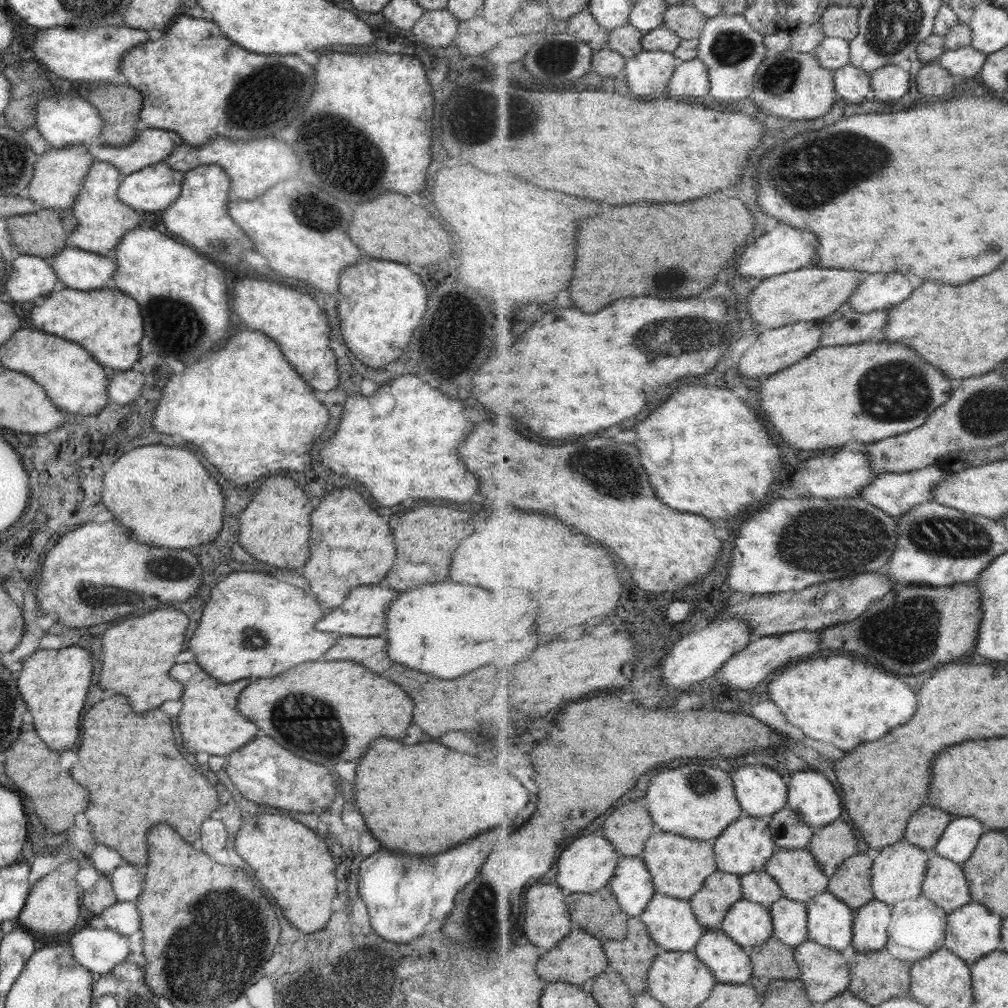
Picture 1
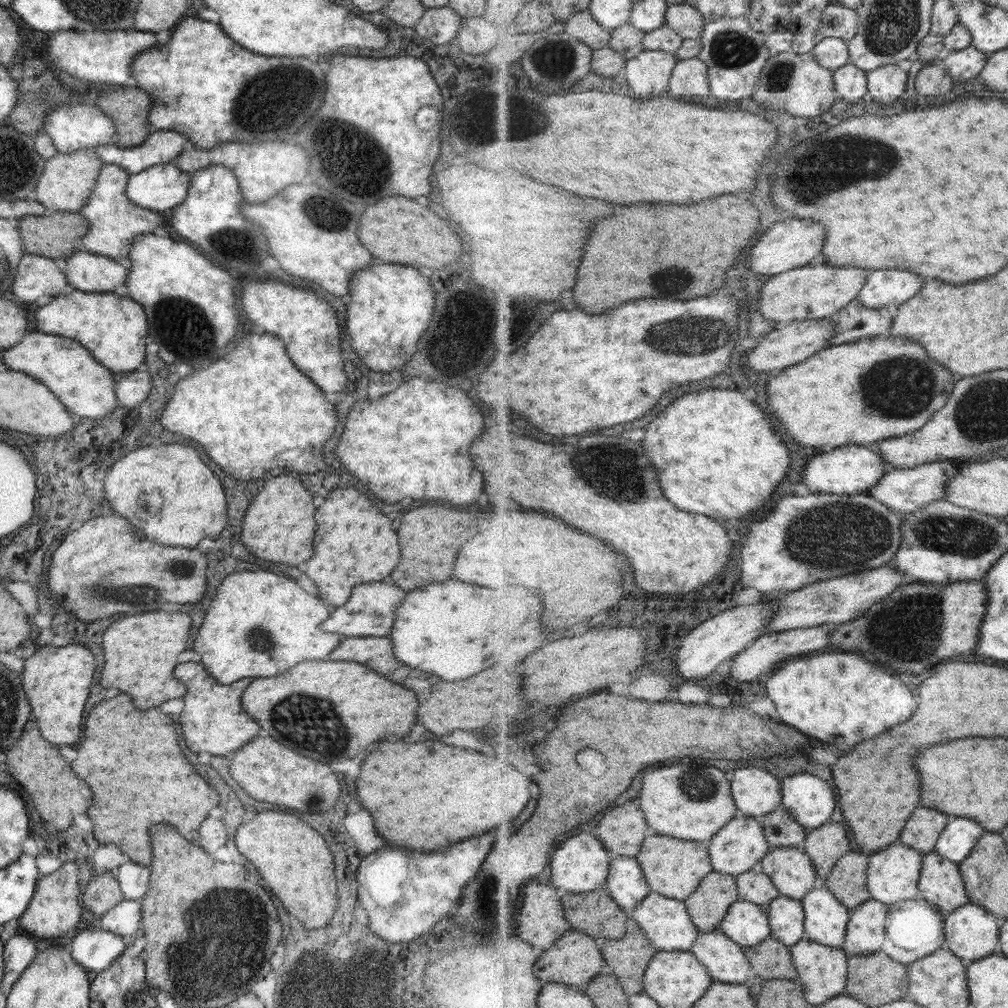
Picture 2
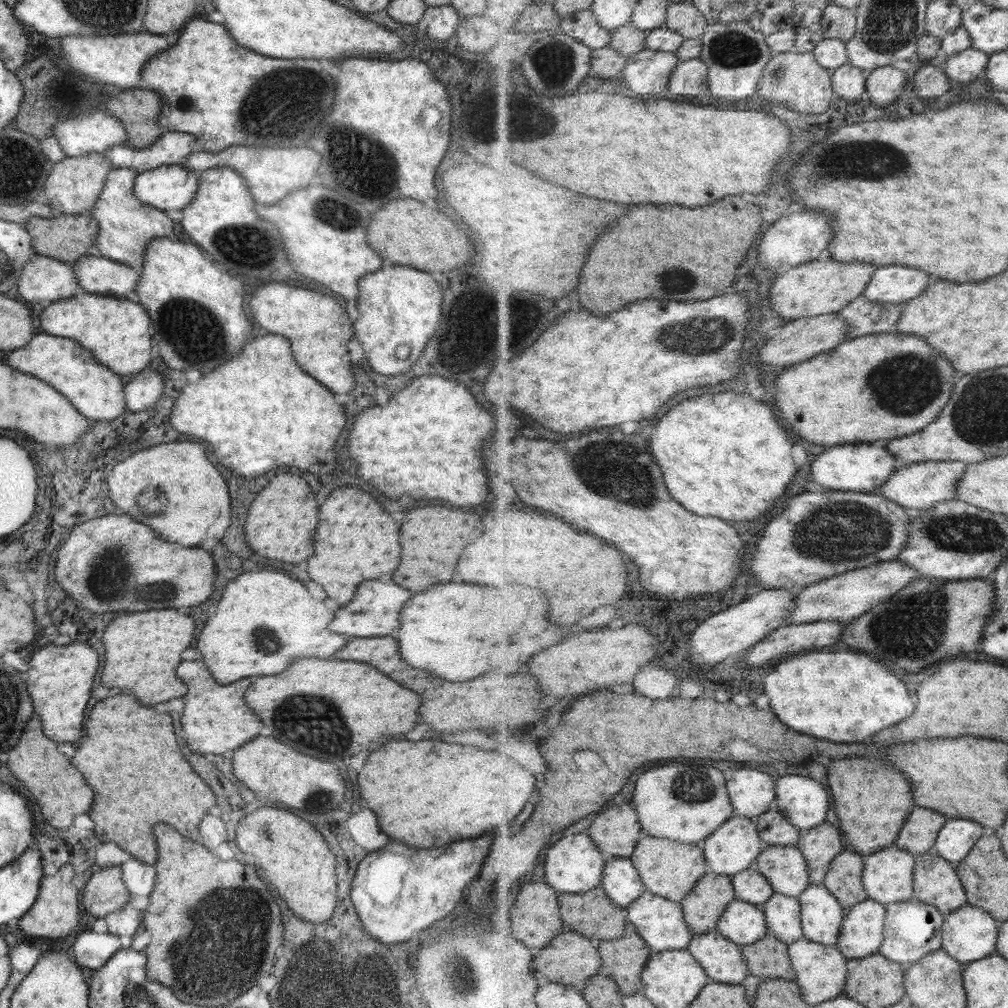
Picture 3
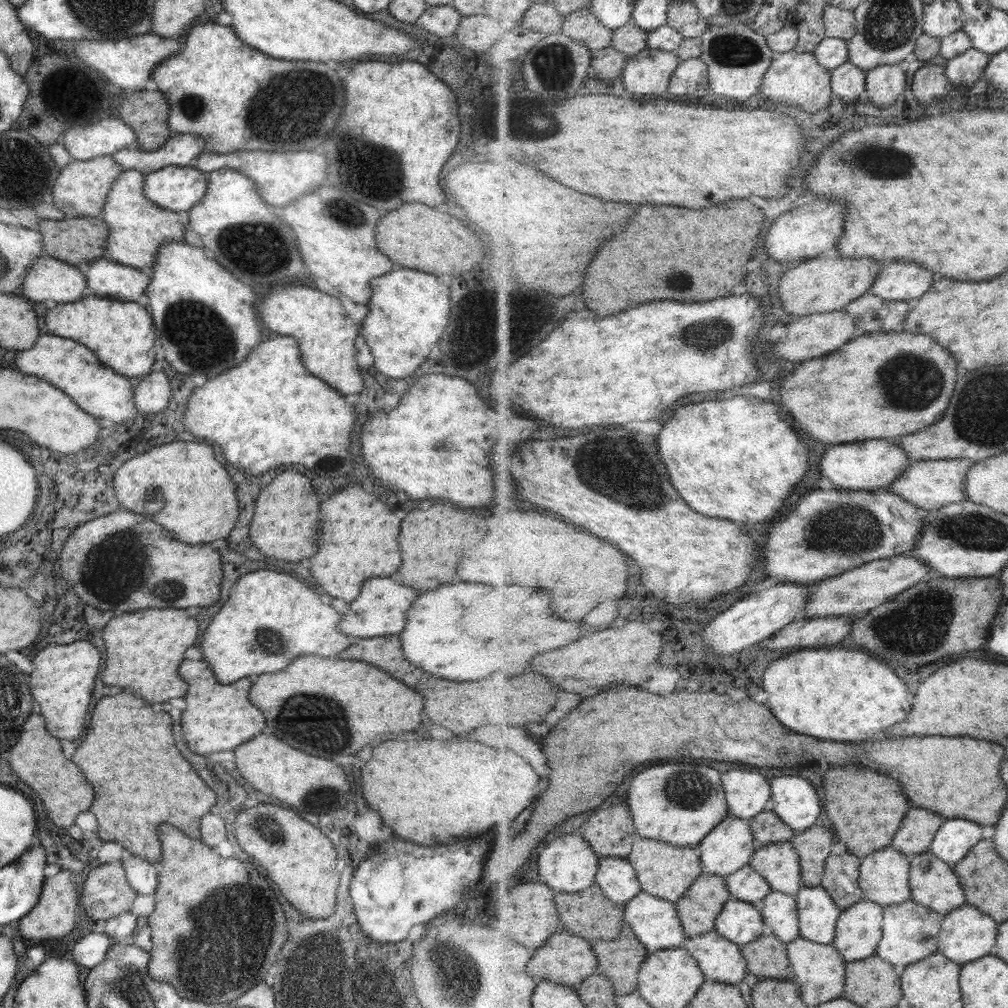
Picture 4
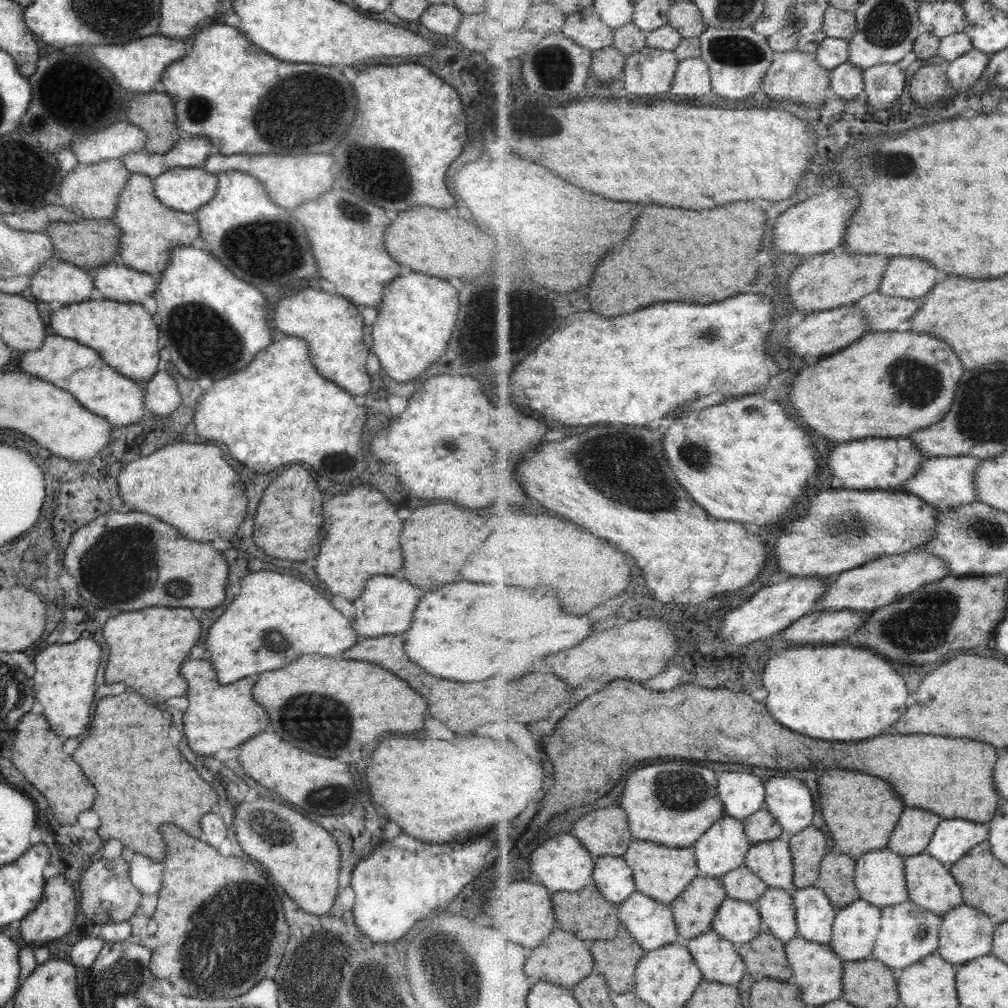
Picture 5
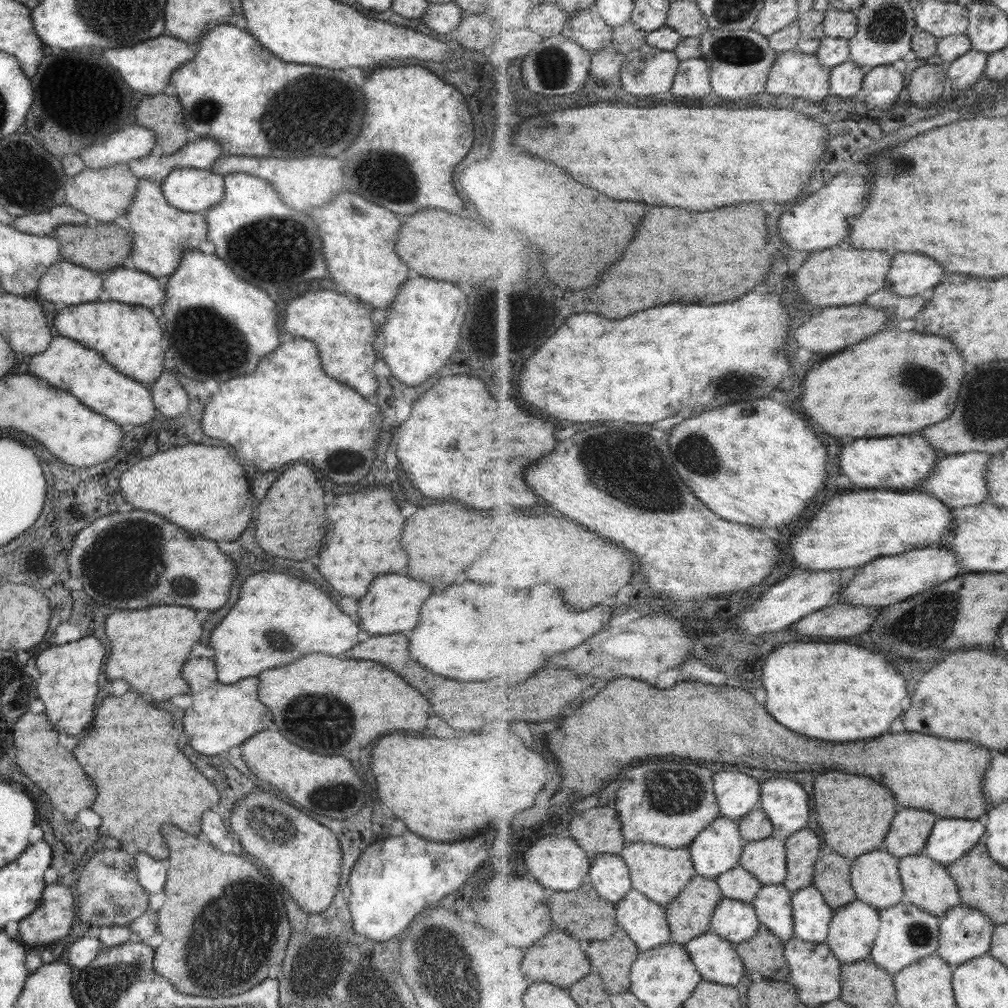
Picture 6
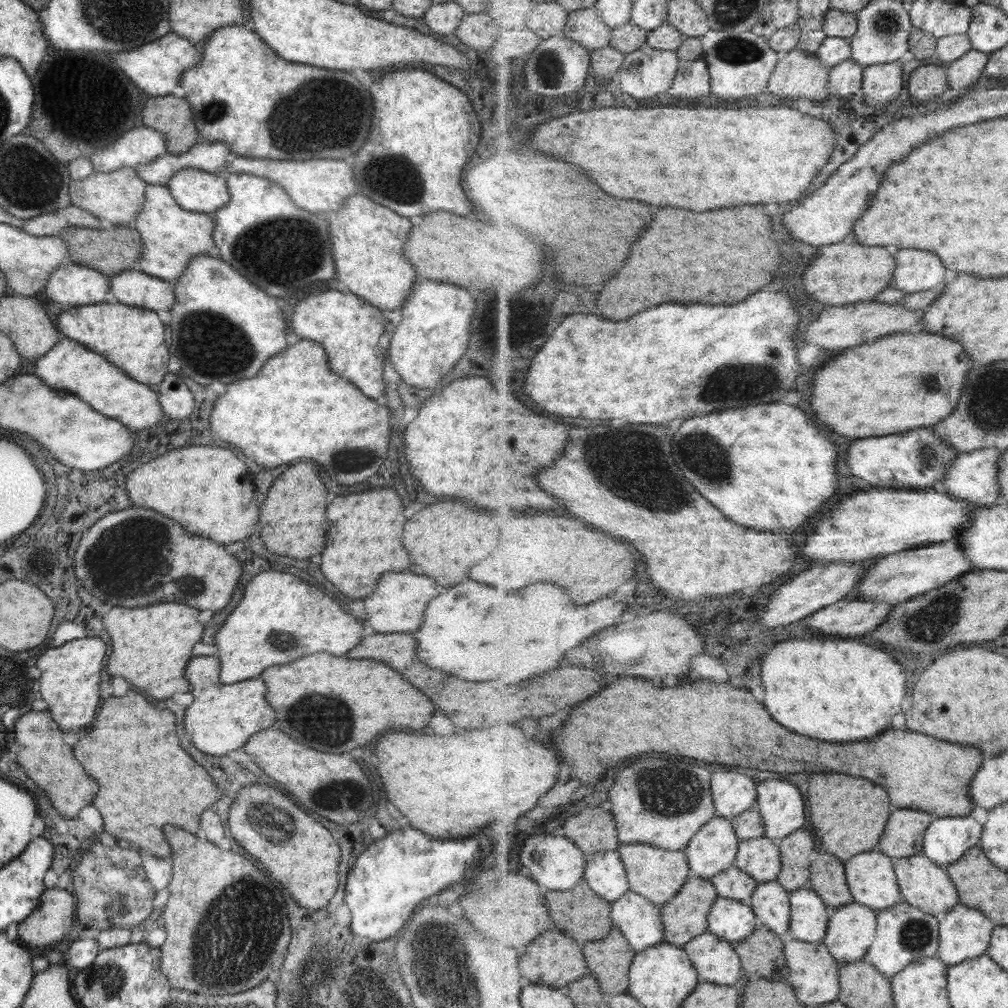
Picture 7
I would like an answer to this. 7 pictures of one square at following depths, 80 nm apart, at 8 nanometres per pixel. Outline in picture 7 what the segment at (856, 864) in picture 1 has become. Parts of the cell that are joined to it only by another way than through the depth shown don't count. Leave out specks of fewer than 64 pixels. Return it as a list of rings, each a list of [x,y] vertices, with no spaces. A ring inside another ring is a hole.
[[[825,851],[816,855],[812,862],[809,887],[816,890],[832,910],[855,900],[848,883],[845,862],[836,855],[825,854]]]

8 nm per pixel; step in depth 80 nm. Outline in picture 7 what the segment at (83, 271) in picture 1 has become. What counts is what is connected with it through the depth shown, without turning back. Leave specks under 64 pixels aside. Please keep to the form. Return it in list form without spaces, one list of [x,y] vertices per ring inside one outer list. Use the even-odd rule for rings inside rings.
[[[125,270],[108,279],[110,292],[120,304],[156,311],[173,307],[172,282],[153,278],[141,270]]]

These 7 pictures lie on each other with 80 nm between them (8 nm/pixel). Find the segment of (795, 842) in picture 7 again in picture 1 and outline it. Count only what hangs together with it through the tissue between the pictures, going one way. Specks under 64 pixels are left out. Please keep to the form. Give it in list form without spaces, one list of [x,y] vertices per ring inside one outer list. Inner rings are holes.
[[[837,819],[831,825],[815,828],[815,837],[807,848],[816,855],[824,873],[832,877],[843,862],[859,853],[859,840],[847,822]]]

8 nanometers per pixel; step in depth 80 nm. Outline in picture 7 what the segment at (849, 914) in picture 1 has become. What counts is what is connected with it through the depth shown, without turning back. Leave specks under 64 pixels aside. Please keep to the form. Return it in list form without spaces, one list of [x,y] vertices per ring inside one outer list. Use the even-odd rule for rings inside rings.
[[[810,887],[791,892],[792,924],[789,937],[799,941],[822,943],[828,933],[832,909]]]

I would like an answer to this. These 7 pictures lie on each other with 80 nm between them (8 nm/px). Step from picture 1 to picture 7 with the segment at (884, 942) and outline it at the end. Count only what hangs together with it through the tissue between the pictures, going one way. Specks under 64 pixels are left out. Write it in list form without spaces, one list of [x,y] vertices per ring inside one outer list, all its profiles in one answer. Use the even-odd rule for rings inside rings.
[[[854,900],[832,910],[823,944],[842,965],[861,961],[876,941],[877,912]]]

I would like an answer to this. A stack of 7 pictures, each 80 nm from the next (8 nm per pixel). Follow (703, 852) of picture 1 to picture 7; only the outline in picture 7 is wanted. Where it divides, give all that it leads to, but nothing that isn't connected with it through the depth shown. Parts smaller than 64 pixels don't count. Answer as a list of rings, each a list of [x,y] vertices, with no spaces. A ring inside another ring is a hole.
[[[621,843],[618,851],[628,869],[632,890],[645,895],[645,898],[652,899],[657,906],[667,904],[679,894],[692,873],[685,851],[672,851],[645,843]]]

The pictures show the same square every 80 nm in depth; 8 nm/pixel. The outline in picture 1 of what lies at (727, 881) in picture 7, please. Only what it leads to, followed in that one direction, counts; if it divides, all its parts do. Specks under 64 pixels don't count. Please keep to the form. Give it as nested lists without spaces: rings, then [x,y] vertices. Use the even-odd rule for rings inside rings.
[[[765,870],[753,871],[742,875],[741,882],[744,887],[744,899],[749,902],[772,905],[784,896],[779,882]]]

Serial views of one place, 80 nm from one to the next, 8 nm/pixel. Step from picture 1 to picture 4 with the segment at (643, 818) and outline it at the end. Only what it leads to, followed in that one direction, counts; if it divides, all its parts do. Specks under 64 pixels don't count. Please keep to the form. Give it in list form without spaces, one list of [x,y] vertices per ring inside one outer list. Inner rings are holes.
[[[627,804],[611,805],[591,816],[583,824],[581,834],[599,858],[627,858],[638,838],[636,823]]]

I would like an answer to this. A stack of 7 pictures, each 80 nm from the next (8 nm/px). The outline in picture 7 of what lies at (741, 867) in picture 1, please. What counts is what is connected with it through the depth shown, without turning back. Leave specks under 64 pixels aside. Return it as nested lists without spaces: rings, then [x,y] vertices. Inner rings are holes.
[[[713,817],[684,849],[692,872],[710,880],[733,867],[741,841],[731,820]]]

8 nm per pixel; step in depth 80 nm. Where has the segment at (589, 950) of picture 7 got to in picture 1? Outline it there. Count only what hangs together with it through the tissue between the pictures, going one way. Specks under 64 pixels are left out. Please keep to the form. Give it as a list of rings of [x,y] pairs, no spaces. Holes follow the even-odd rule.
[[[640,916],[629,920],[629,932],[623,940],[607,942],[610,965],[622,973],[633,996],[647,992],[648,972],[661,951],[661,946],[652,939]]]

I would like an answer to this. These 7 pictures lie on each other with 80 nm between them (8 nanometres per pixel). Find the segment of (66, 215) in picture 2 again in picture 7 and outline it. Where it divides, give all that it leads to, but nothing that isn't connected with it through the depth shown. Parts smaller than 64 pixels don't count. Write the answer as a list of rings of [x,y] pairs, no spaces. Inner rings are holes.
[[[109,225],[99,229],[71,226],[61,230],[59,238],[66,244],[68,262],[89,267],[108,278],[136,269],[138,258],[142,255],[141,240],[135,243],[129,229],[121,226]]]

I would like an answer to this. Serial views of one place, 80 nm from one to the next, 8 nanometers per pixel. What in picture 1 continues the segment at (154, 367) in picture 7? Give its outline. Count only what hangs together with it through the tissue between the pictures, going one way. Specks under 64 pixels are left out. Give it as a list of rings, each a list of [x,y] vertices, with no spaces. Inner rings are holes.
[[[58,287],[44,297],[41,306],[31,309],[31,328],[43,333],[55,334],[57,338],[77,343],[83,350],[86,350],[99,366],[107,366],[115,371],[124,371],[131,368],[139,368],[141,356],[144,356],[139,349],[139,340],[144,336],[142,314],[137,308],[137,303],[129,298],[129,295],[121,291],[107,289],[99,290],[75,290],[65,287]]]

